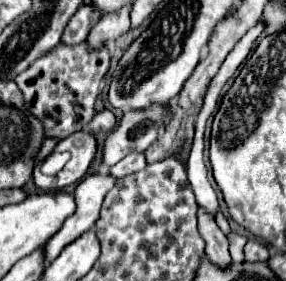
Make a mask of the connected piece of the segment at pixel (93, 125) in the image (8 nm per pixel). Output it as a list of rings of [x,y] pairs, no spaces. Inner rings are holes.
[[[104,109],[104,111],[100,111],[100,113],[94,115],[94,119],[90,121],[88,129],[90,129],[90,133],[102,133],[102,131],[110,133],[116,127],[116,121],[118,121],[116,115],[112,111]]]

